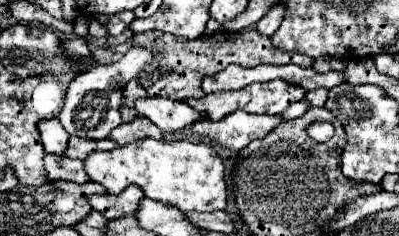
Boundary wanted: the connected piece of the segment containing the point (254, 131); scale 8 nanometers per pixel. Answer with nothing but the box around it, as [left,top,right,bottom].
[191,110,283,150]

